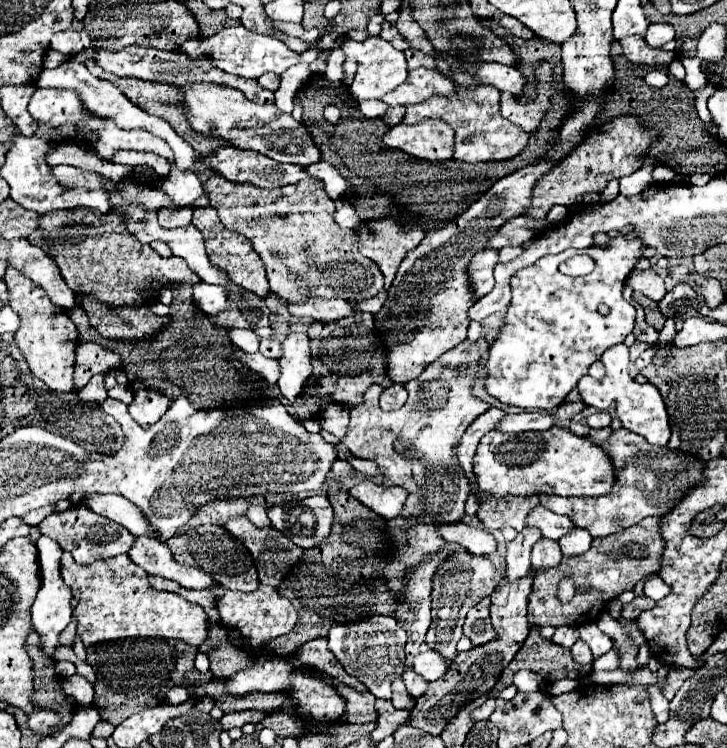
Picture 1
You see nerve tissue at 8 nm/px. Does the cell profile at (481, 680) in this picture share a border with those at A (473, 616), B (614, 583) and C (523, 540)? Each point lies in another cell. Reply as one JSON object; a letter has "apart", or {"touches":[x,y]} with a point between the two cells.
{"A":{"touches":[490,624]},"B":{"touches":[528,600]},"C":{"touches":[517,580]}}

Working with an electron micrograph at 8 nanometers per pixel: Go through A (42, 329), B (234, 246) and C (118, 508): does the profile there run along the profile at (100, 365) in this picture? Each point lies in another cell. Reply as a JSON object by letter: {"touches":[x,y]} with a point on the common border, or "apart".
{"A":{"touches":[74,367]},"B":"apart","C":"apart"}

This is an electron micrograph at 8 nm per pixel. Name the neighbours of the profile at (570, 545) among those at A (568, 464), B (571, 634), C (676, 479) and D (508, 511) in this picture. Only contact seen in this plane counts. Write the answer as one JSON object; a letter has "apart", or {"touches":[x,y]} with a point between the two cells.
{"A":"apart","B":"apart","C":{"touches":[587,531]},"D":"apart"}

